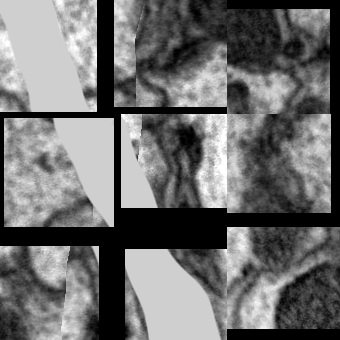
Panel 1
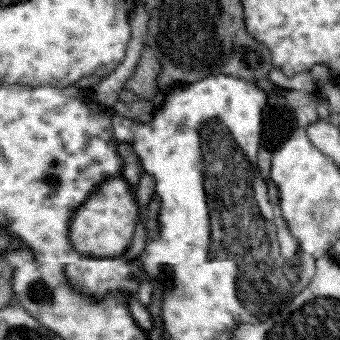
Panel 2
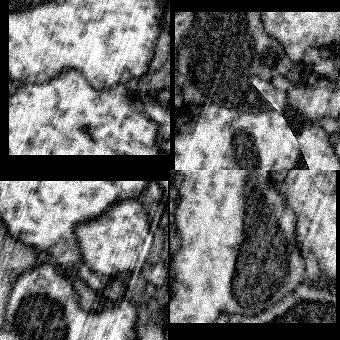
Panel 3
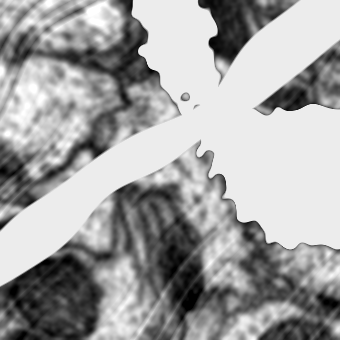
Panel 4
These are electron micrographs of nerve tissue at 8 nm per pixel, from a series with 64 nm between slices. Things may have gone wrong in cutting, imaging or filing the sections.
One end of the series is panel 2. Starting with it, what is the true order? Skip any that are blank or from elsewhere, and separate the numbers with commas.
2, 3, 1, 4

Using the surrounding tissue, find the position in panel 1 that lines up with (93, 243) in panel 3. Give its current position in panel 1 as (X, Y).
(45, 260)

